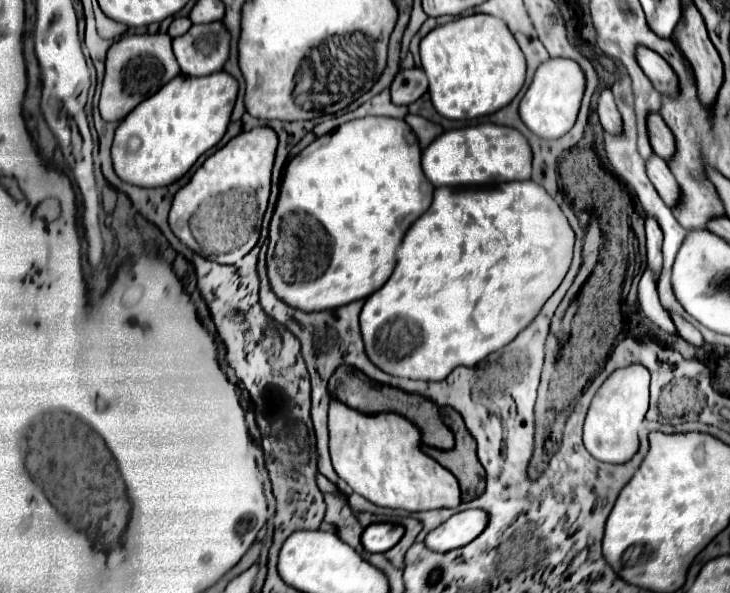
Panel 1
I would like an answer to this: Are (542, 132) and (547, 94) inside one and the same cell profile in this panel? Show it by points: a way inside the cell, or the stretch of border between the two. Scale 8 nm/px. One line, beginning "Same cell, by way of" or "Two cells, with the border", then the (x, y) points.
Same cell, by way of (548, 133)

